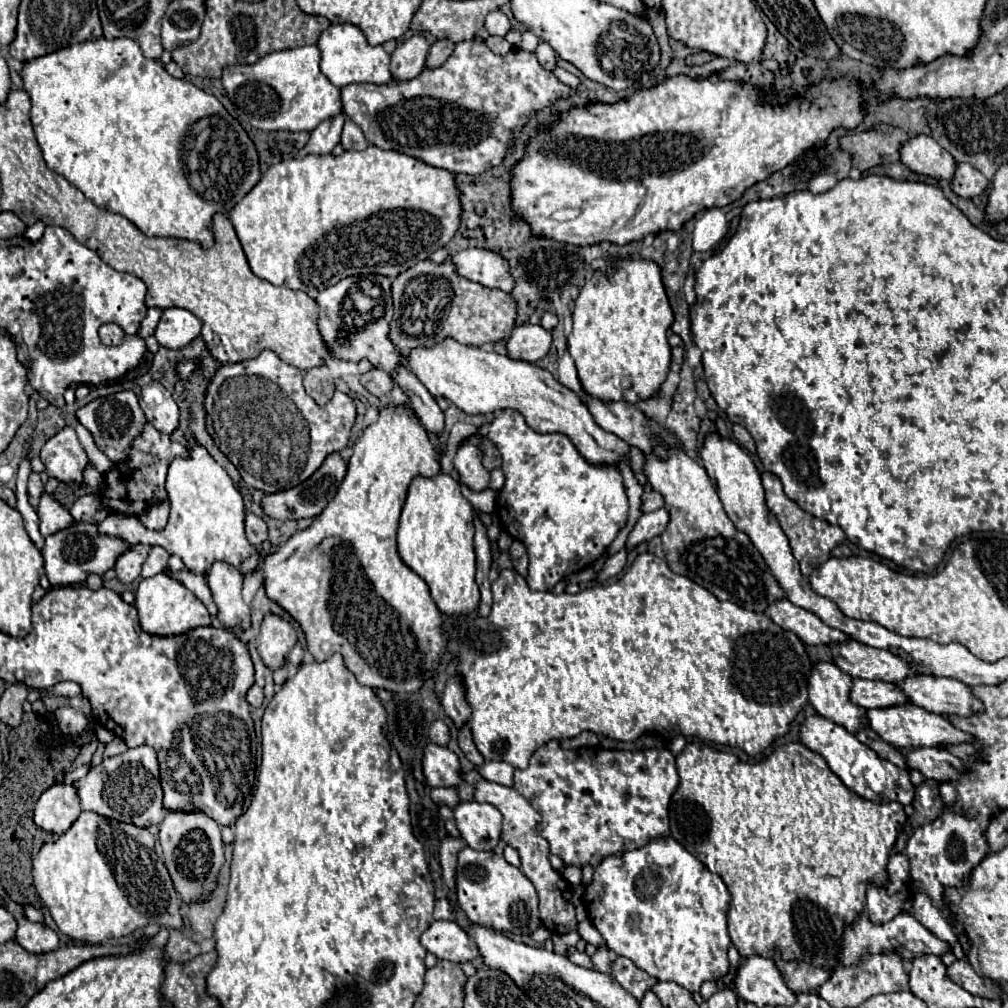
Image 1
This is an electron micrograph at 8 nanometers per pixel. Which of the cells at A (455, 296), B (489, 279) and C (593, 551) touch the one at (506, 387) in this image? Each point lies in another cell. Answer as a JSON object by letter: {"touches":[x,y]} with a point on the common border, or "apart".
{"A":{"touches":[442,341]},"B":"apart","C":{"touches":[560,433]}}

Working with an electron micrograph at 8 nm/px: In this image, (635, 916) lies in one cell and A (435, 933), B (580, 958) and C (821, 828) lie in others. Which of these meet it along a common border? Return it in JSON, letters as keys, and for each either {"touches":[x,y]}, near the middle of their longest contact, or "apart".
{"A":"apart","B":"apart","C":{"touches":[714,873]}}

